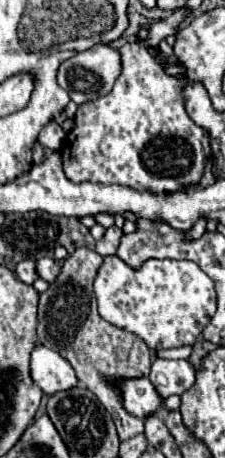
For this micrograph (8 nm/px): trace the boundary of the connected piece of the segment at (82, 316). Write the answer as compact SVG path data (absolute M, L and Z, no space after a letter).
M77 248L65 262L61 276L39 298L39 326L37 334L43 346L65 356L79 378L79 384L89 388L109 410L117 424L121 440L133 438L143 432L141 418L129 414L121 398L121 382L145 378L151 372L151 350L135 334L109 324L97 312L97 298L93 290L95 276L103 264L103 256L89 248Z

